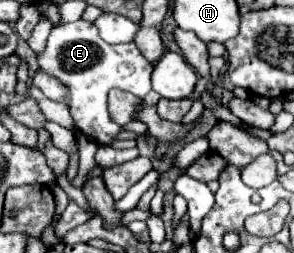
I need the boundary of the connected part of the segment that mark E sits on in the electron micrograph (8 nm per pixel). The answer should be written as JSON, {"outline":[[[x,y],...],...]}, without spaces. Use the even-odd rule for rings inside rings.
{"outline":[[[77,20],[67,22],[61,26],[55,26],[47,40],[47,50],[37,56],[39,68],[43,72],[49,72],[51,76],[65,82],[71,90],[71,114],[77,122],[77,128],[93,136],[99,144],[111,144],[115,142],[117,134],[123,130],[123,126],[115,124],[107,110],[107,94],[111,88],[121,88],[131,94],[147,94],[151,90],[149,80],[149,62],[139,52],[135,44],[107,44],[97,28],[95,22],[89,20]]]}

